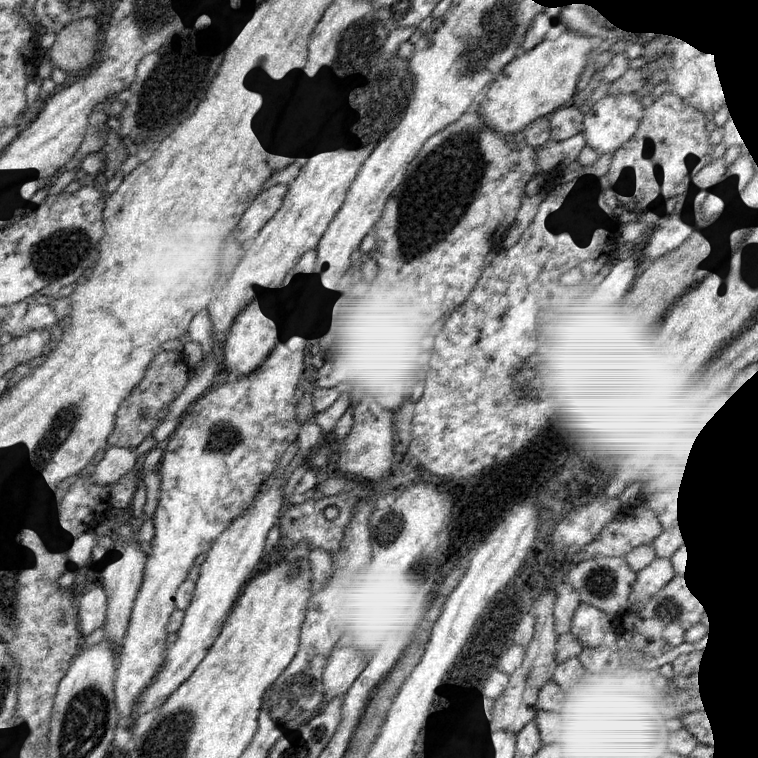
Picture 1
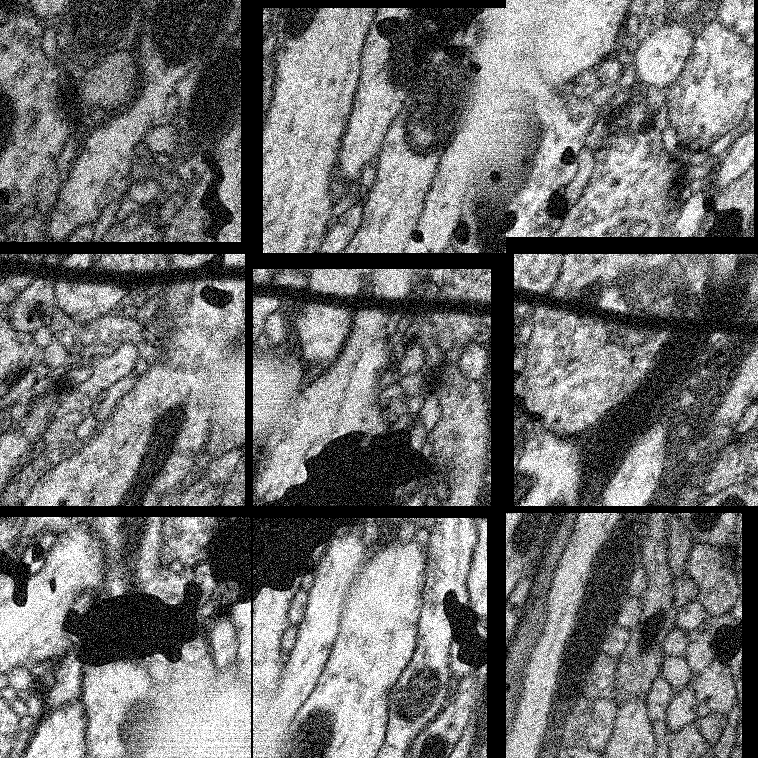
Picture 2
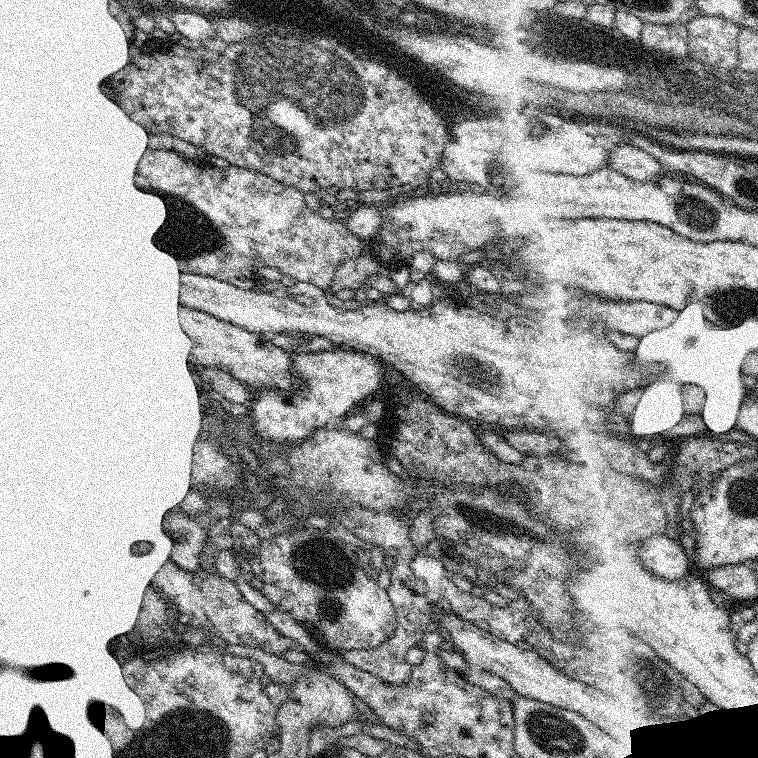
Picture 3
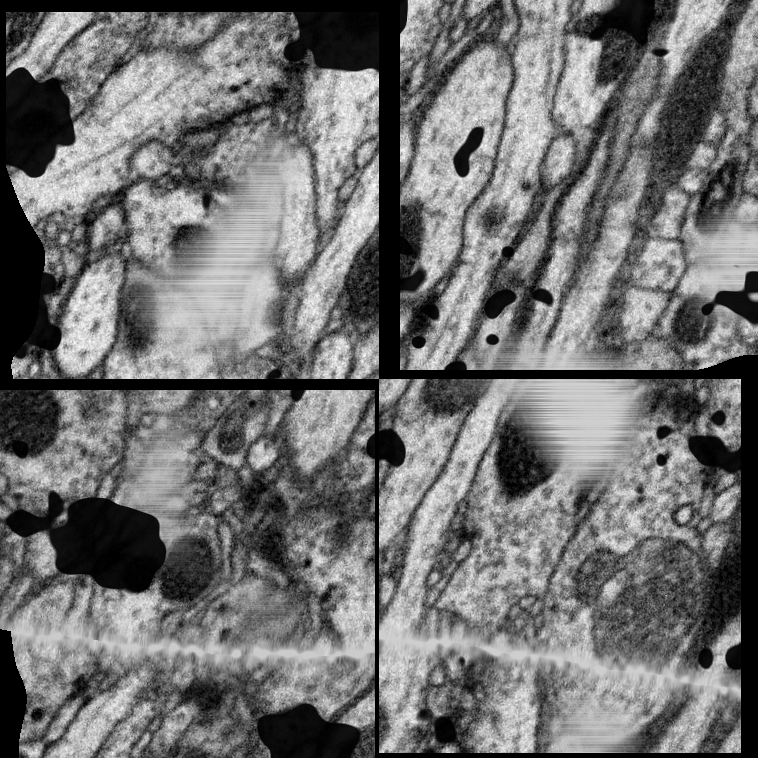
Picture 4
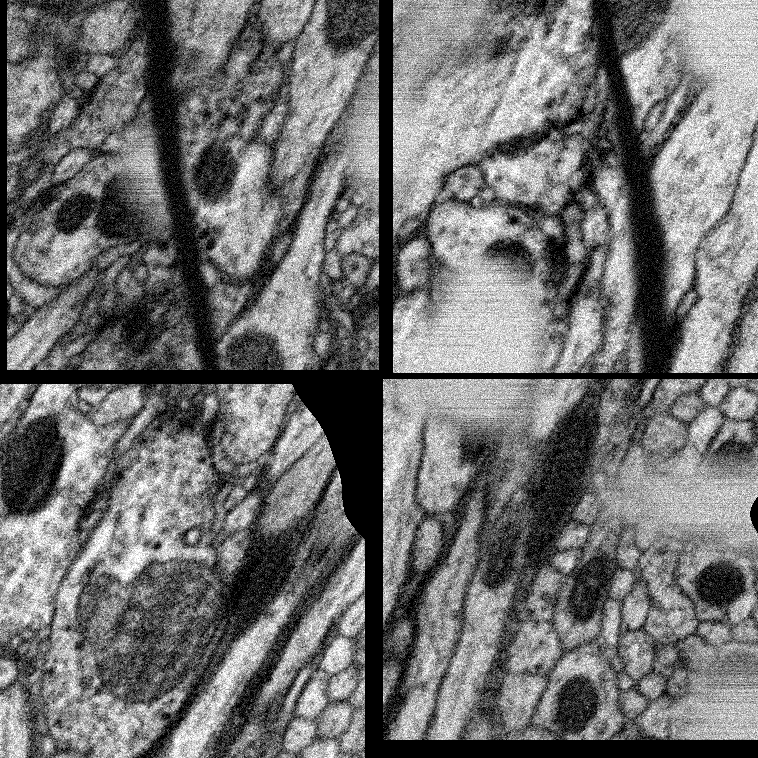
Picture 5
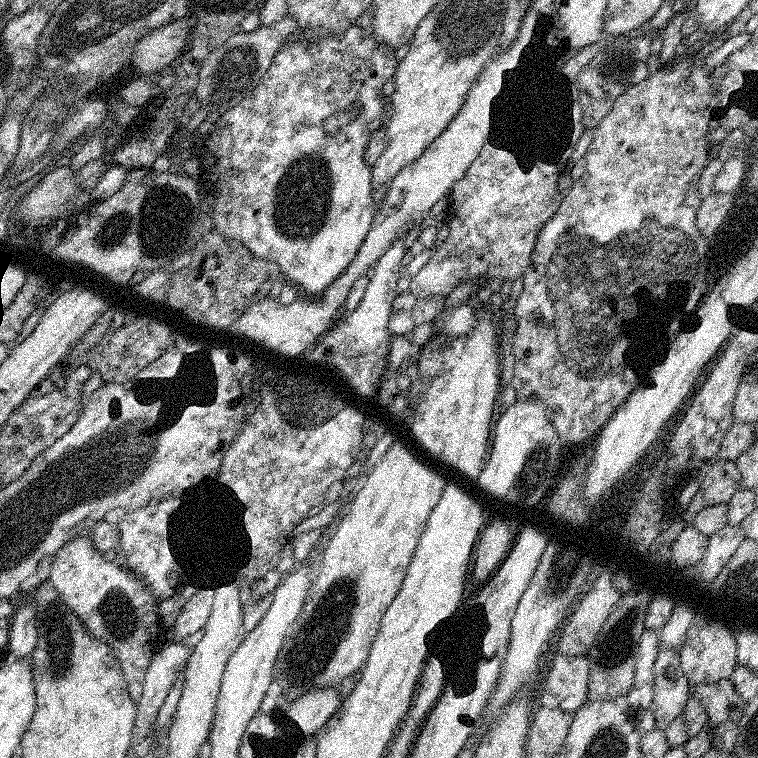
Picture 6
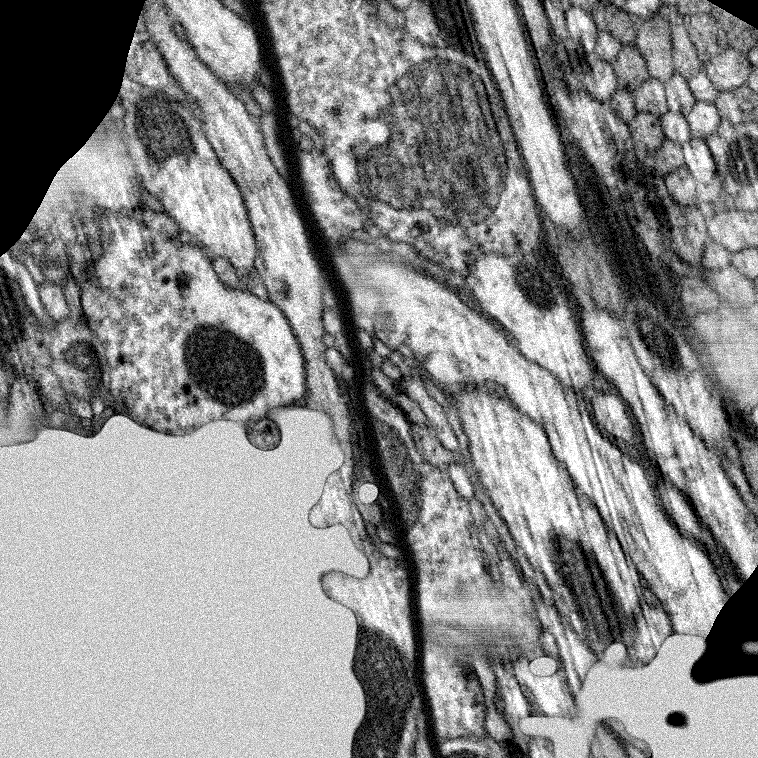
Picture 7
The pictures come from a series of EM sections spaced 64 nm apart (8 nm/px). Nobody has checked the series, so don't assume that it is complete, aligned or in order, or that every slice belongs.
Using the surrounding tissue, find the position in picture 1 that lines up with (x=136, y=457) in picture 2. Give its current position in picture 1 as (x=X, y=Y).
(x=36, y=438)

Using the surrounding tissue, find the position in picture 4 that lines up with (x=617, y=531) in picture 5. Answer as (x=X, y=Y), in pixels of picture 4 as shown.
(x=741, y=154)

